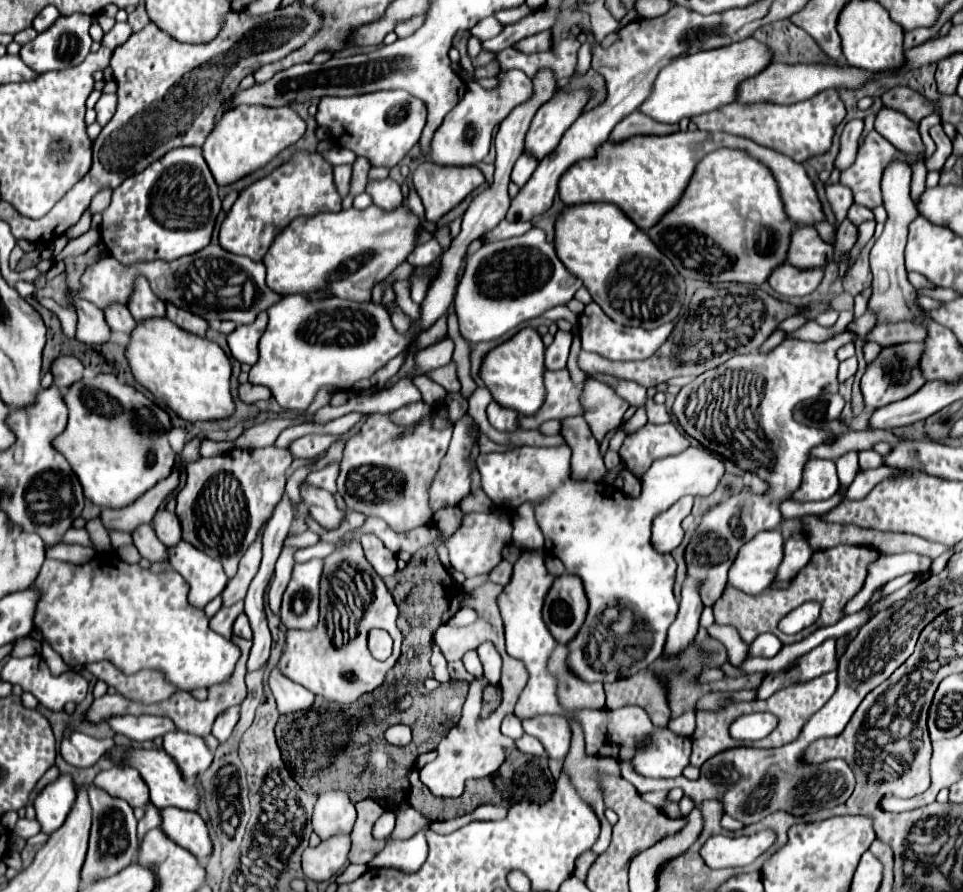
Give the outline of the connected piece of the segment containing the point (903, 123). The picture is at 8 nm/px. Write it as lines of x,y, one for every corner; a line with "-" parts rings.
883,107
875,119
875,131
879,131
887,141
905,153
921,153
923,141
917,131
917,123
909,121
903,113

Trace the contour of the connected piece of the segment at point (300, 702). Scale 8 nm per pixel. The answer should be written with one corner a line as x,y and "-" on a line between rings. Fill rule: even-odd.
277,667
269,673
269,687
277,701
279,713
293,713
299,709
309,709
309,705
315,701
313,693
309,693
303,685
297,685
295,681
285,679

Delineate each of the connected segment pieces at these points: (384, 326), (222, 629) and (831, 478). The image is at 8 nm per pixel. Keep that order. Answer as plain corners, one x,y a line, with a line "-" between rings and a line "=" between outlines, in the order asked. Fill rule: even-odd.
295,293
267,313
269,325
259,341
259,361
249,371
249,383
271,389
283,409
305,411
323,385
351,389
353,383
371,377
389,359
397,357
413,337
413,329
399,335
383,307
337,297
307,301
=
243,601
235,603
233,607
223,607
217,611
217,615
209,621
209,627
215,633
221,633
223,637
231,637
231,625
237,619
237,615
243,613
=
809,459
803,467
803,483
793,493
795,501
821,501
835,495
839,477
835,463
829,459

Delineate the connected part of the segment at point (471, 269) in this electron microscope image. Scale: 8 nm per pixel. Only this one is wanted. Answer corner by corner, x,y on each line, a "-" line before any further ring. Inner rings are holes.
537,227
521,237
483,245
479,251
469,255
463,281
457,289
455,311
459,317
459,331
473,343
499,339
503,333
515,329
523,321
539,317
551,307
567,305
579,287
581,281
571,277
555,255
553,243
549,243
545,233
-
487,277
495,279
489,281

